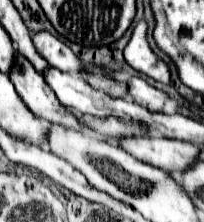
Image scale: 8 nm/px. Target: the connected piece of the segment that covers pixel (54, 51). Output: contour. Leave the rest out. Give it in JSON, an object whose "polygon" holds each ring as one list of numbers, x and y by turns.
{"polygon":[[40,31,32,35,32,41,38,49,38,53,50,63,50,67,56,67,64,73,78,73,78,69,86,67,86,63,82,59,78,59,78,55,64,45,60,39,56,39,52,33,48,31]]}

